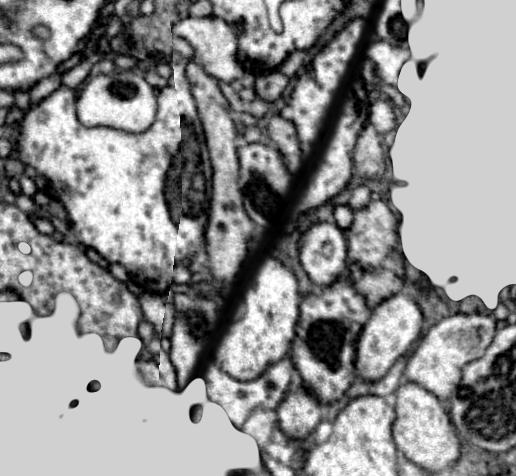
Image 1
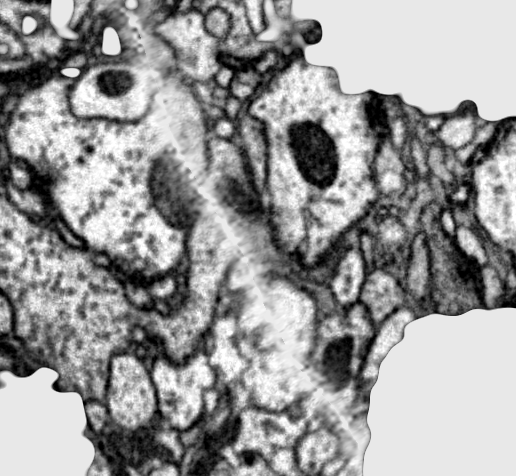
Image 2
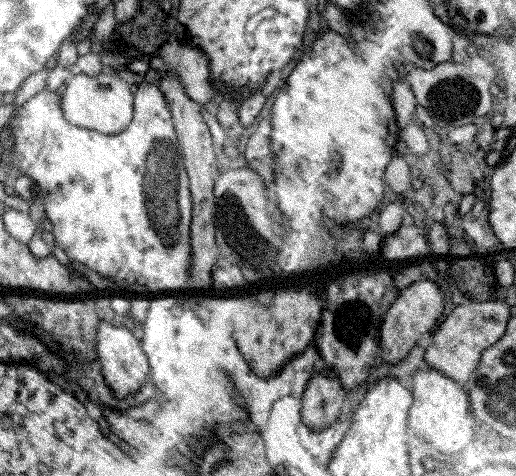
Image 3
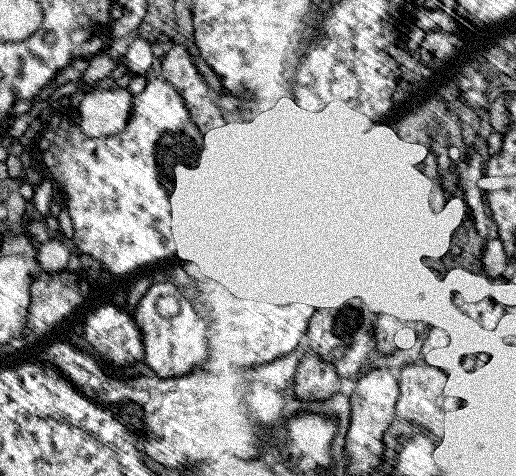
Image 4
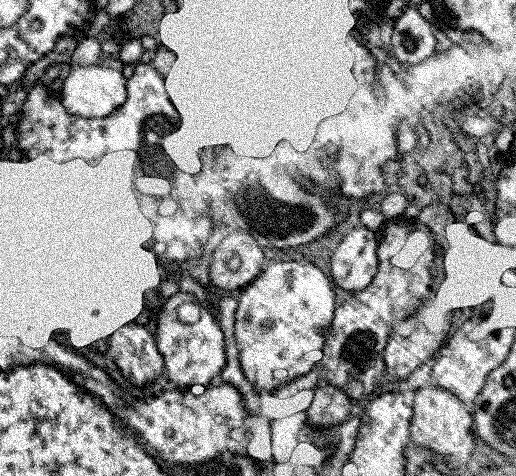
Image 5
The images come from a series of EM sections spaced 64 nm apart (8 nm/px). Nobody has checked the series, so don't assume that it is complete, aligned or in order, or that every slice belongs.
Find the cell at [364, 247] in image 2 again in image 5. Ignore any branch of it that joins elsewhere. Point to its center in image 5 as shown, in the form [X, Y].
[373, 220]

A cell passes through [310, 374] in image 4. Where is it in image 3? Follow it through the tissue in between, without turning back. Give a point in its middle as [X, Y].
[322, 401]

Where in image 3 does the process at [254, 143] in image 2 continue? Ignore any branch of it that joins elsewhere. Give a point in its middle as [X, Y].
[260, 156]

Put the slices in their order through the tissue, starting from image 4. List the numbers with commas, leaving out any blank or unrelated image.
4, 5, 3, 1, 2

